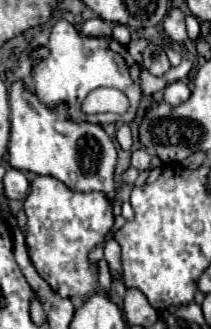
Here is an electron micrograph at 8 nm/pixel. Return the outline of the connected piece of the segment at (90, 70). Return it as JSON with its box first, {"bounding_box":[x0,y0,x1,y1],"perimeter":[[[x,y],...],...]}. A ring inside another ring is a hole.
{"bounding_box":[33,20,141,126],"perimeter":[[[57,20],[57,24],[51,30],[51,54],[41,60],[35,66],[35,88],[33,92],[39,96],[39,100],[43,104],[57,104],[57,102],[69,102],[71,104],[71,118],[73,120],[89,120],[89,122],[97,122],[101,126],[109,124],[109,122],[125,122],[129,114],[135,114],[137,106],[139,106],[139,98],[141,98],[141,86],[139,86],[139,66],[137,62],[131,58],[131,54],[127,52],[127,48],[119,42],[115,42],[113,38],[89,38],[89,36],[81,36],[67,20]],[[99,86],[109,86],[109,88],[117,88],[121,90],[127,98],[129,98],[129,110],[125,114],[93,114],[93,116],[85,116],[81,112],[81,104],[85,100],[85,96],[99,88]]]}

